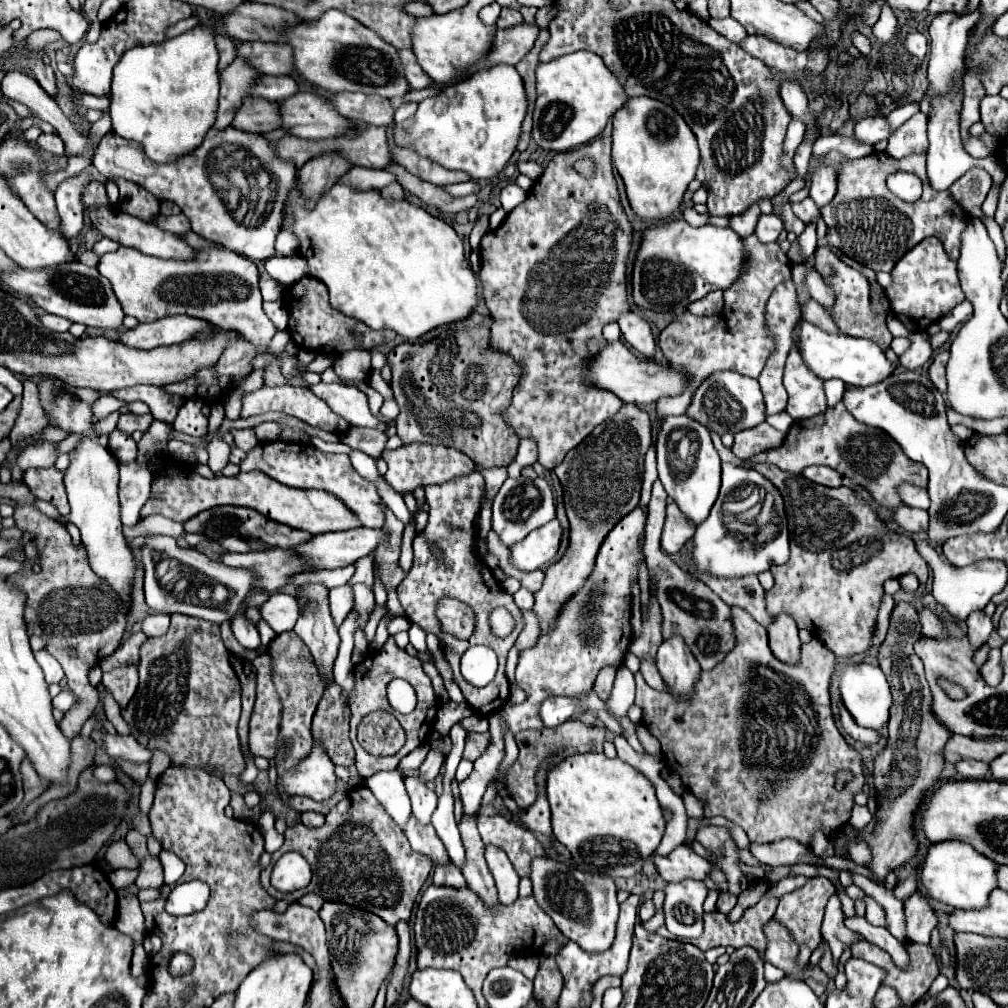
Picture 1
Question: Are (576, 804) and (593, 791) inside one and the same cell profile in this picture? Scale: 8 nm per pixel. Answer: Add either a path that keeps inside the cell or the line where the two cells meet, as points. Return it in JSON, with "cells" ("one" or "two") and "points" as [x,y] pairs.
{"cells":"one","points":[[578,796]]}

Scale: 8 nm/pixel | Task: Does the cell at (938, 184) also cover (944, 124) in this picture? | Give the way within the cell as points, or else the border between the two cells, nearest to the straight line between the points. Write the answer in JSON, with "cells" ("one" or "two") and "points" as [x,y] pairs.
{"cells":"one","points":[[949,153]]}

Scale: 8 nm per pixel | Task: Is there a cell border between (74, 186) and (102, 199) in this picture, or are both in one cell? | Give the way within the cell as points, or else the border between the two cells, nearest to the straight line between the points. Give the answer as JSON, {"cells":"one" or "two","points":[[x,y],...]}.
{"cells":"two","points":[[85,209],[84,203],[82,202],[82,196],[85,192],[85,189],[94,180]]}

